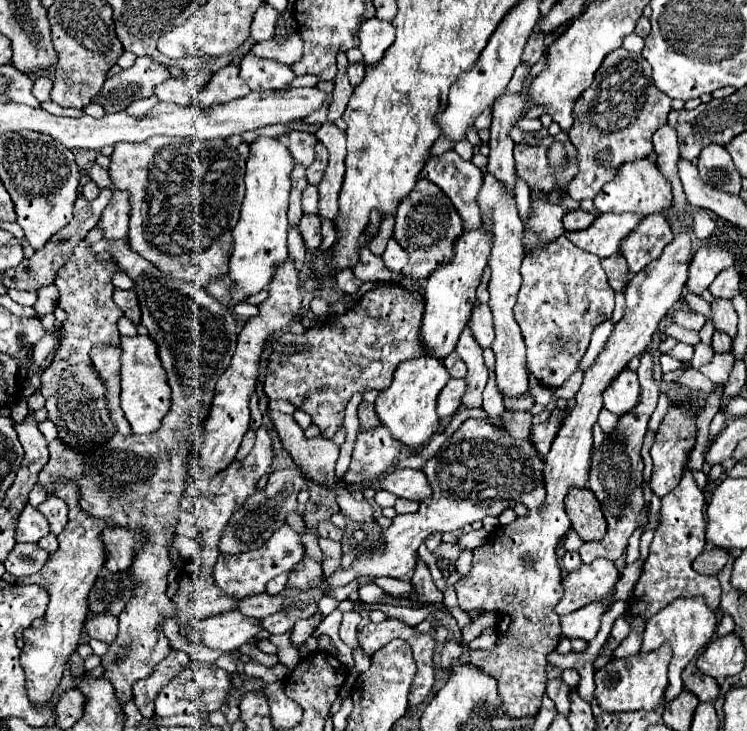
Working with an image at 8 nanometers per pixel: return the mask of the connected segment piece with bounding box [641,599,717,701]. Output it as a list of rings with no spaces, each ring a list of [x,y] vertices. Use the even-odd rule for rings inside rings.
[[[675,599],[675,603],[669,603],[663,611],[659,611],[659,615],[653,615],[651,619],[647,619],[641,651],[653,651],[661,647],[663,641],[669,641],[673,649],[673,659],[669,663],[669,687],[665,693],[665,701],[675,699],[683,691],[683,679],[681,679],[683,669],[713,639],[715,629],[717,629],[717,617],[715,617],[715,611],[707,607],[705,599]]]

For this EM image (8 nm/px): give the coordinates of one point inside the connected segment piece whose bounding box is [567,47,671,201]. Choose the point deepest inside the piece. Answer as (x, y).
(616, 117)

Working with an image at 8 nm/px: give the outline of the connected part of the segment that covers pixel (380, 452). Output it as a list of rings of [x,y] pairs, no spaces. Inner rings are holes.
[[[383,425],[359,429],[353,445],[353,461],[343,477],[343,483],[363,483],[365,479],[385,475],[389,467],[403,455],[403,449],[403,443],[391,439],[391,433]]]

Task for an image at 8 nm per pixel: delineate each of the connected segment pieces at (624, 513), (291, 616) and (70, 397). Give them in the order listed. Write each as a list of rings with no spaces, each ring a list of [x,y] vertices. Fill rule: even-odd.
[[[645,351],[641,355],[641,365],[637,369],[637,375],[639,375],[639,383],[641,383],[641,401],[639,401],[639,405],[619,419],[617,431],[611,437],[605,437],[605,441],[603,441],[605,445],[595,449],[593,457],[591,457],[589,489],[599,499],[603,515],[605,515],[609,527],[607,527],[607,535],[601,541],[585,543],[579,549],[579,555],[581,555],[583,563],[593,563],[599,557],[609,559],[609,561],[617,561],[625,553],[627,539],[631,537],[631,533],[639,525],[647,523],[647,507],[645,507],[645,501],[643,501],[643,491],[639,489],[641,481],[643,481],[641,445],[643,445],[643,437],[645,437],[645,431],[647,431],[649,417],[655,411],[657,397],[659,397],[659,381],[653,377],[653,355],[649,351]]]
[[[307,603],[307,607],[291,607],[291,611],[277,611],[263,619],[263,629],[269,633],[289,633],[299,619],[309,619],[317,613],[317,603]]]
[[[83,239],[83,243],[71,253],[71,259],[67,259],[67,265],[61,267],[55,277],[55,285],[61,293],[57,305],[67,313],[67,319],[61,323],[59,347],[55,349],[49,367],[41,373],[39,393],[47,399],[45,407],[49,411],[49,421],[53,421],[59,431],[57,439],[79,453],[85,453],[89,447],[103,445],[117,431],[105,401],[105,383],[89,353],[93,347],[121,345],[117,321],[123,315],[111,299],[111,281],[119,271],[121,269],[113,259],[101,261],[93,247]]]

